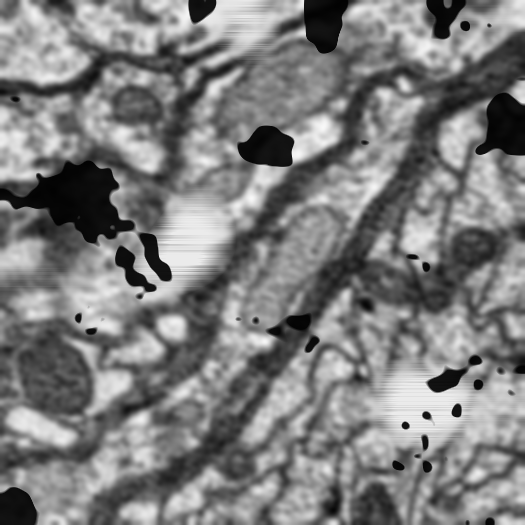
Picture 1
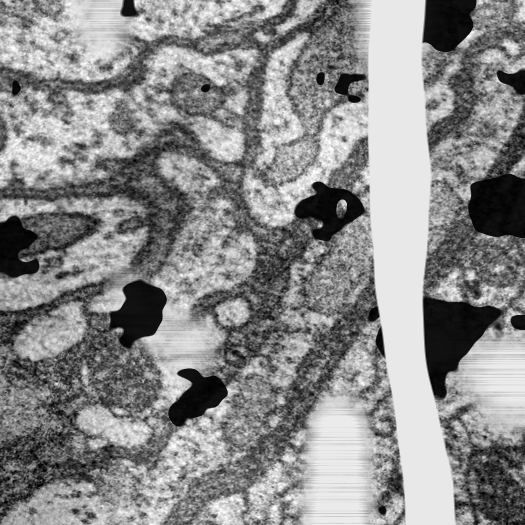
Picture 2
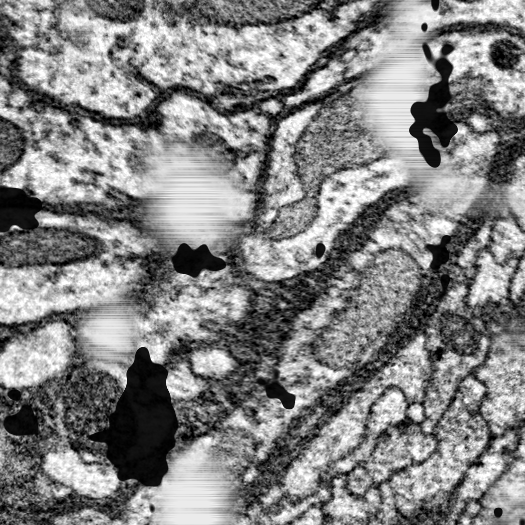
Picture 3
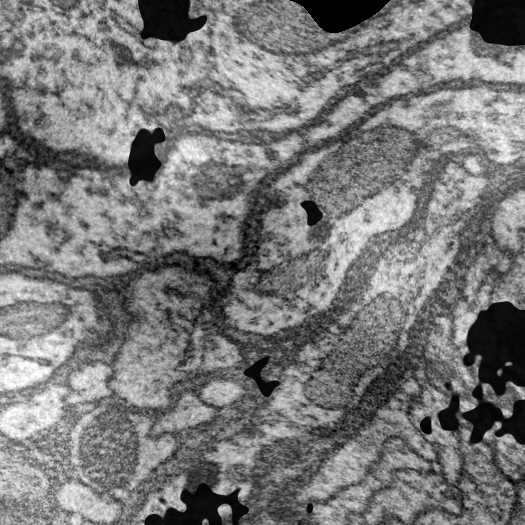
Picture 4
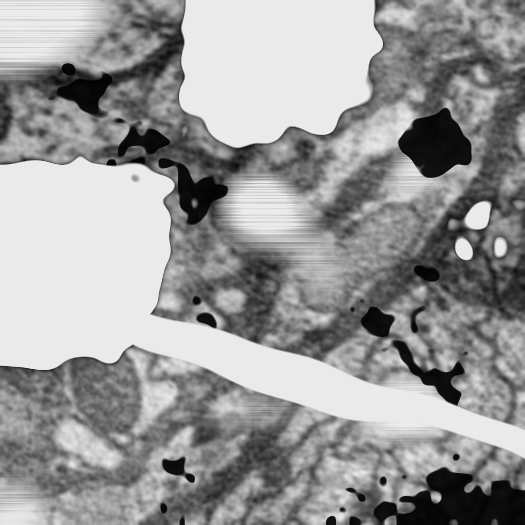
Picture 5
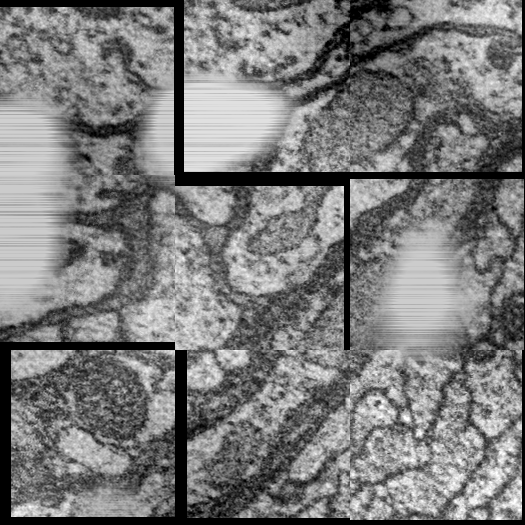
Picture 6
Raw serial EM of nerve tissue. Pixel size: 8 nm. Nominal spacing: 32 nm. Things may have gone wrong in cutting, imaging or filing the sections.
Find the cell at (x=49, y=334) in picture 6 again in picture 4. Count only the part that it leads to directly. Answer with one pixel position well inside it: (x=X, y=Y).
(x=41, y=412)

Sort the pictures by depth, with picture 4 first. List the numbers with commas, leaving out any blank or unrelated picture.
4, 5, 1, 6, 2, 3

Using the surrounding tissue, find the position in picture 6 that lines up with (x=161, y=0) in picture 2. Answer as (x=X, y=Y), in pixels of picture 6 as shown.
(x=193, y=41)

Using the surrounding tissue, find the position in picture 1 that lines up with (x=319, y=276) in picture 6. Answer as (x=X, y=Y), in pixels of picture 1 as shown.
(x=263, y=223)

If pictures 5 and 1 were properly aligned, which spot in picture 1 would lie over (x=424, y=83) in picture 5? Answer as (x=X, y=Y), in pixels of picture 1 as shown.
(x=345, y=95)

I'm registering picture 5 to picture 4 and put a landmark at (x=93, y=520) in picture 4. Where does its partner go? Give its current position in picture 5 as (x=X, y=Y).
(x=90, y=463)

